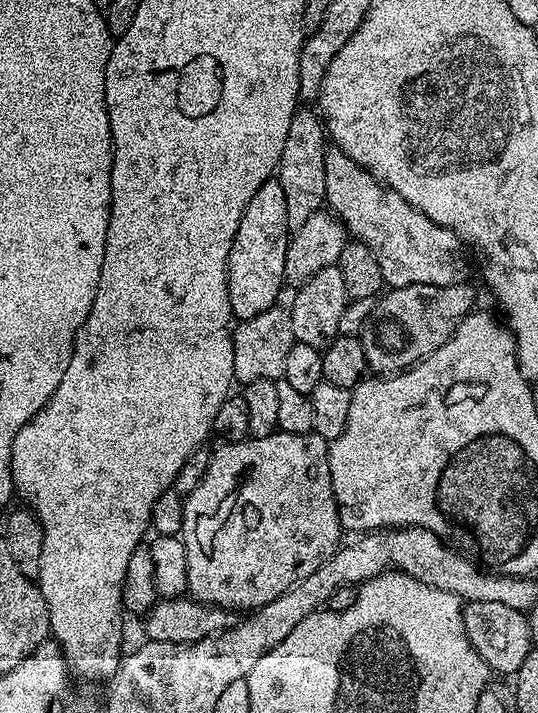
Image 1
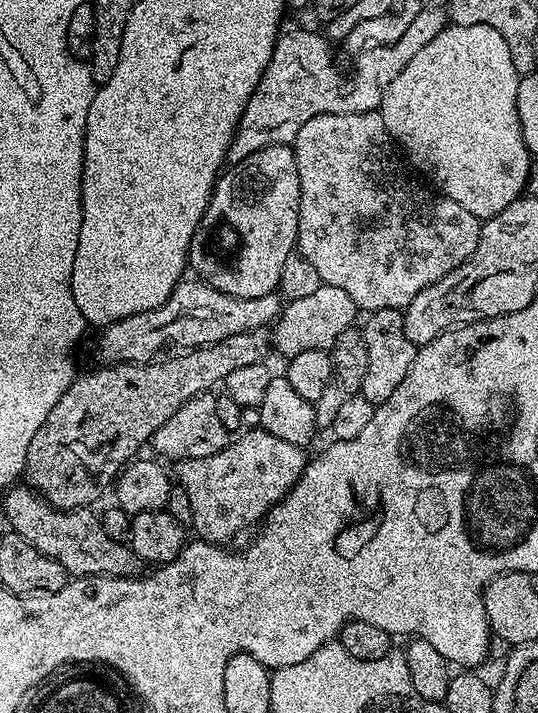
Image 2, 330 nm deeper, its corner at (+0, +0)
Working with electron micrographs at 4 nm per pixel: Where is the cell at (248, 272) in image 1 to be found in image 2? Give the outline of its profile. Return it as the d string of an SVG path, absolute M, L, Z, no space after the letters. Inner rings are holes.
M275 144L254 150L254 154L235 161L231 167L217 179L206 214L190 242L188 263L191 271L196 271L193 273L211 288L238 298L262 298L262 294L279 289L282 266L296 248L300 205L298 162L295 151L289 145Z

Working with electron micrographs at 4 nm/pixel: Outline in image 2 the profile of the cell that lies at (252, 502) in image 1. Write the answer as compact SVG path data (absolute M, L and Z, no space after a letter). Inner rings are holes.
M261 427L237 435L218 454L179 461L178 484L190 494L195 535L209 544L227 545L227 540L234 539L247 524L263 521L269 510L284 499L304 473L305 463L305 449L274 438Z

